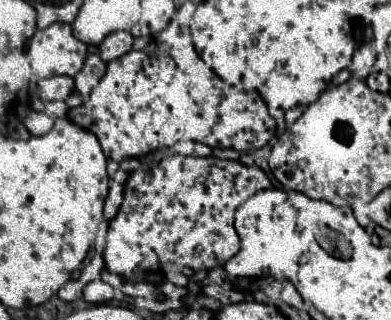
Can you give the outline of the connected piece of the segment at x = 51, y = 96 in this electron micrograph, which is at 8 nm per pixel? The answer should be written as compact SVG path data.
M48 77L40 79L36 83L34 95L42 101L64 101L74 91L74 79L72 77Z

